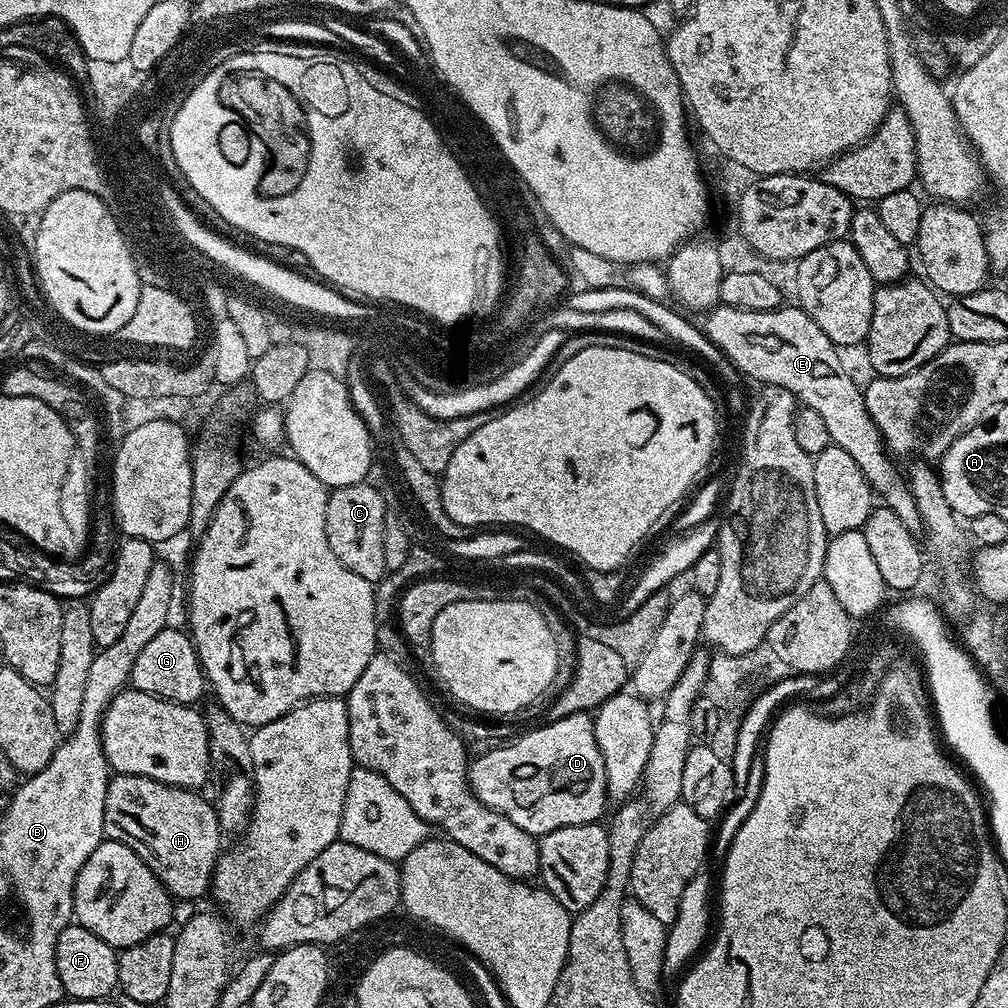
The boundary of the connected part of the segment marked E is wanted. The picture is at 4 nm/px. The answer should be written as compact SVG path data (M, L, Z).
M720 304L703 317L702 329L710 342L716 344L747 379L749 376L757 380L760 386L782 386L790 390L803 407L814 410L826 425L832 443L858 462L858 470L866 474L873 493L884 499L881 500L883 507L894 510L912 533L919 533L922 525L912 491L902 472L896 469L897 461L890 455L874 418L870 418L870 410L866 410L861 385L852 381L851 374L840 361L841 349L818 330L818 322L799 306L788 307L742 310Z

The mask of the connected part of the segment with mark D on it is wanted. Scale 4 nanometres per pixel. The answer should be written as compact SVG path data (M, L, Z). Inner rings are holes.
M587 711L575 713L561 720L544 722L541 728L525 736L517 735L503 746L489 747L492 748L489 752L471 761L468 781L472 792L483 804L510 818L514 826L522 826L522 830L537 838L562 826L597 823L610 801L606 786L606 766L602 762L602 750L598 750L598 742L594 738L592 722L593 717Z

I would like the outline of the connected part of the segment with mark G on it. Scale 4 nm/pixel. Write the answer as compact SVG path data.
M175 626L163 628L158 634L154 634L154 638L150 638L150 642L146 642L142 650L138 650L130 684L146 694L172 700L175 704L199 705L199 700L204 696L204 688L206 692L206 677L191 635L187 631L179 632Z

